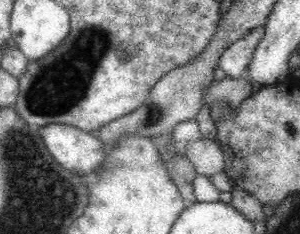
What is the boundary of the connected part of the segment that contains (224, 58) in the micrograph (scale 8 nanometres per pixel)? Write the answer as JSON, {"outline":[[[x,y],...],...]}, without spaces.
{"outline":[[[264,26],[249,30],[241,39],[229,45],[229,49],[223,51],[218,67],[225,71],[227,77],[239,78],[241,73],[248,67],[255,48],[263,39]]]}

